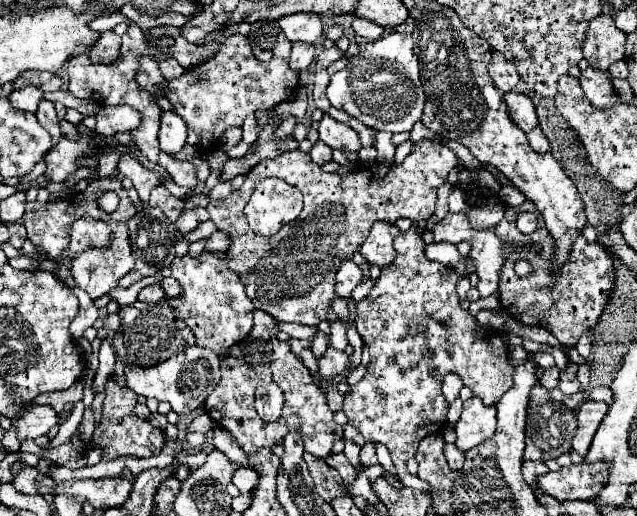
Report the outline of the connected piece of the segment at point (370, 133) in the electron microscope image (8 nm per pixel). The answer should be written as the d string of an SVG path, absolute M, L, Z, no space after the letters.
M352 118L348 125L359 134L363 147L372 146L376 142L376 137L378 134L376 129L364 125L355 118Z

